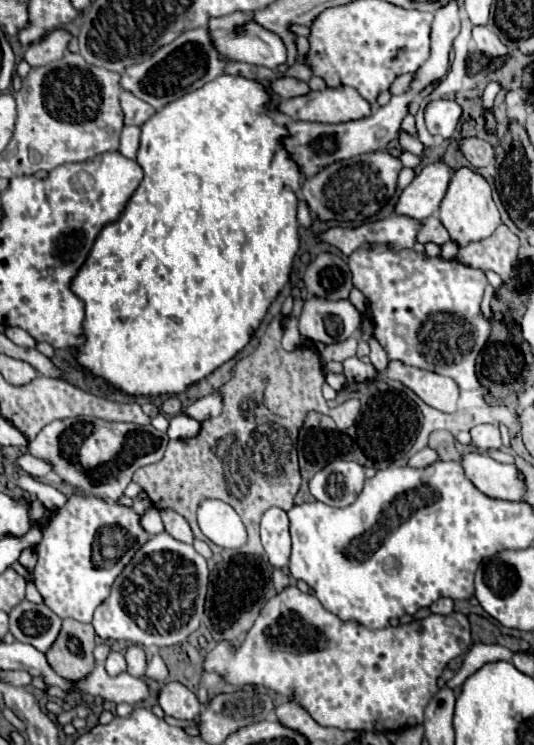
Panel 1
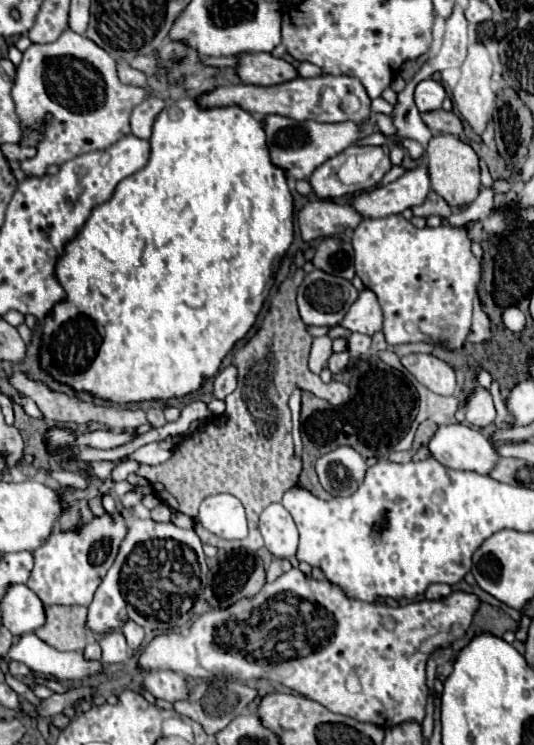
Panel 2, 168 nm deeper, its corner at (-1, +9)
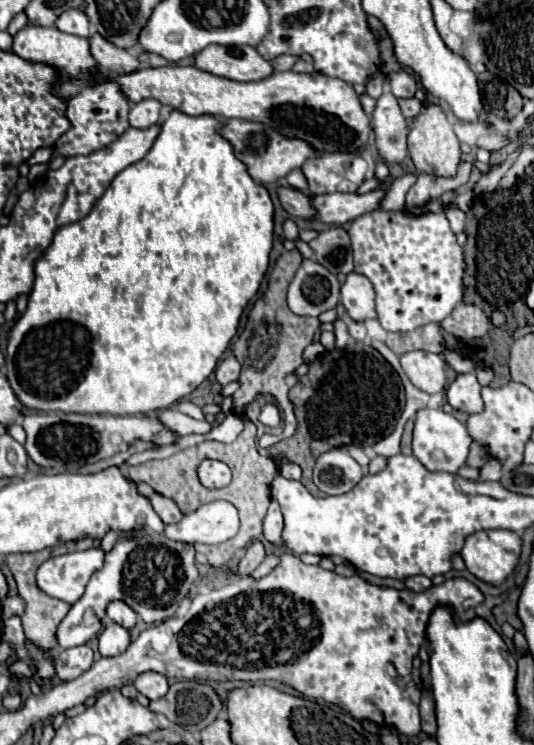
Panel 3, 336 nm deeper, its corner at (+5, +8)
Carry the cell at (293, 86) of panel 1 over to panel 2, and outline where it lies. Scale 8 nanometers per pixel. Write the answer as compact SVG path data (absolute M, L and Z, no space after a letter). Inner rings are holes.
M238 55L238 59L238 75L244 83L270 87L298 77L298 71L288 61L272 55Z

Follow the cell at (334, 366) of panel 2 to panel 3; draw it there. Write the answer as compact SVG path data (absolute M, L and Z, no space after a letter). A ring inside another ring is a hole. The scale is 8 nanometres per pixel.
M336 318L334 320L334 334L336 334L336 348L344 348L344 344L348 342L350 334L348 334L348 328L346 328L346 322L342 318Z

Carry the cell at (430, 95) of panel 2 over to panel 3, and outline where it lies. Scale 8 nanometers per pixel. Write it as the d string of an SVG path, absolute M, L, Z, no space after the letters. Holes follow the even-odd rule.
M398 70L398 72L390 72L386 76L388 84L390 84L390 90L396 98L412 98L414 92L416 92L416 82L414 78L404 72L404 70Z

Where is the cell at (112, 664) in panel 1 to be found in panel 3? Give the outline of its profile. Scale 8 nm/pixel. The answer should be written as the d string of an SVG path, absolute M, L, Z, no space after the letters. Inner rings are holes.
M108 622L100 634L100 654L102 656L118 656L124 652L130 644L130 630L116 624Z

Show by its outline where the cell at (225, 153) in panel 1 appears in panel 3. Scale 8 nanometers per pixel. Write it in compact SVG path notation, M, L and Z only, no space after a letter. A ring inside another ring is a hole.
M172 110L168 120L162 122L160 134L152 148L148 150L148 154L142 160L124 168L120 174L116 174L106 194L94 204L86 218L66 224L56 232L50 248L36 262L36 280L28 296L28 308L8 332L6 376L22 406L42 412L78 412L112 416L150 414L188 396L214 372L218 358L224 354L232 336L238 330L244 306L258 292L260 282L268 270L268 254L272 250L274 230L272 220L274 206L268 196L268 190L248 176L244 164L236 160L236 156L232 154L232 146L218 134L218 130L220 122L214 116L192 118L178 110Z

